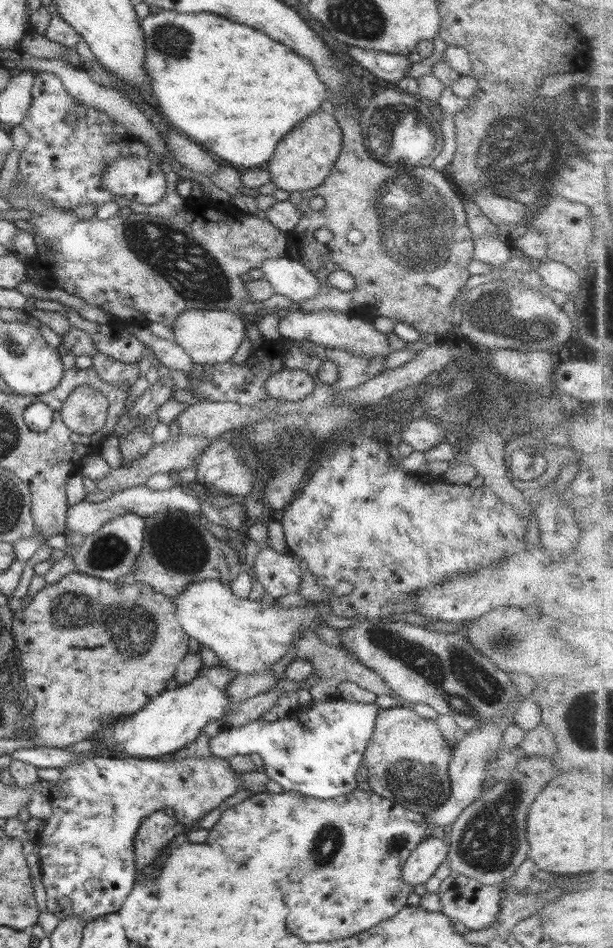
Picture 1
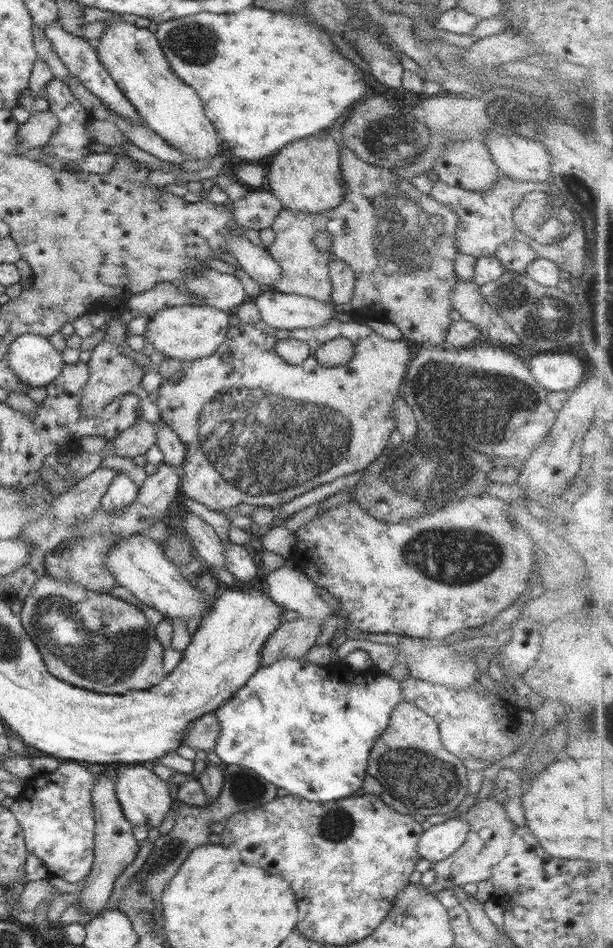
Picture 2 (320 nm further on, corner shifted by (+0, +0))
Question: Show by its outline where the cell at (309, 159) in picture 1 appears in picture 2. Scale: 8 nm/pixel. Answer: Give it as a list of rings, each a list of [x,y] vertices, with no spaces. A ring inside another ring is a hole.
[[[330,130],[319,131],[318,134],[313,134],[308,138],[289,142],[282,150],[274,154],[268,166],[266,188],[280,200],[283,208],[302,214],[318,214],[325,210],[332,210],[343,203],[344,195],[346,195],[340,162],[341,146],[338,139]]]

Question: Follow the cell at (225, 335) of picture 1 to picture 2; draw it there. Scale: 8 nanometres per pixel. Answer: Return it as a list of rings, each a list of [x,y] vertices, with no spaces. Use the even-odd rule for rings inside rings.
[[[181,305],[167,307],[150,318],[142,335],[166,358],[192,361],[214,354],[228,334],[228,313],[210,306]]]

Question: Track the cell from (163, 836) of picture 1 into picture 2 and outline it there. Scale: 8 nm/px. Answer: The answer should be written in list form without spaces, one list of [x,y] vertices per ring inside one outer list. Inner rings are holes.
[[[122,764],[117,770],[115,789],[122,812],[132,826],[147,826],[148,830],[160,826],[173,803],[168,782],[160,779],[154,771],[144,767],[143,764]]]

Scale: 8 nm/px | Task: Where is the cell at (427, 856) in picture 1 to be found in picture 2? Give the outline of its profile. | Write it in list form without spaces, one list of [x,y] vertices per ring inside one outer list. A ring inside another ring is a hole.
[[[460,817],[446,819],[445,822],[432,825],[425,830],[418,842],[418,854],[432,864],[449,858],[464,845],[471,824]]]

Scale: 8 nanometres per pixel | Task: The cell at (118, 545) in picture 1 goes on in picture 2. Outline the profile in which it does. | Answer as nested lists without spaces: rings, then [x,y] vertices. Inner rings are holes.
[[[118,473],[107,488],[106,494],[100,501],[100,510],[108,516],[120,512],[136,500],[139,487],[125,473]]]

